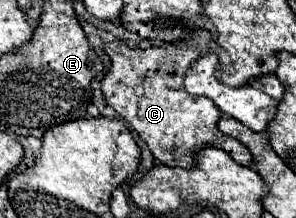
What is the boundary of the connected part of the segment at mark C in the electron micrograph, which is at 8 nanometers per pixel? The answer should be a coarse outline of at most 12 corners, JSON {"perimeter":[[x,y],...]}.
{"perimeter":[[211,32],[147,50],[105,44],[107,104],[155,160],[189,168],[205,146],[243,166],[221,112],[183,90]]}

